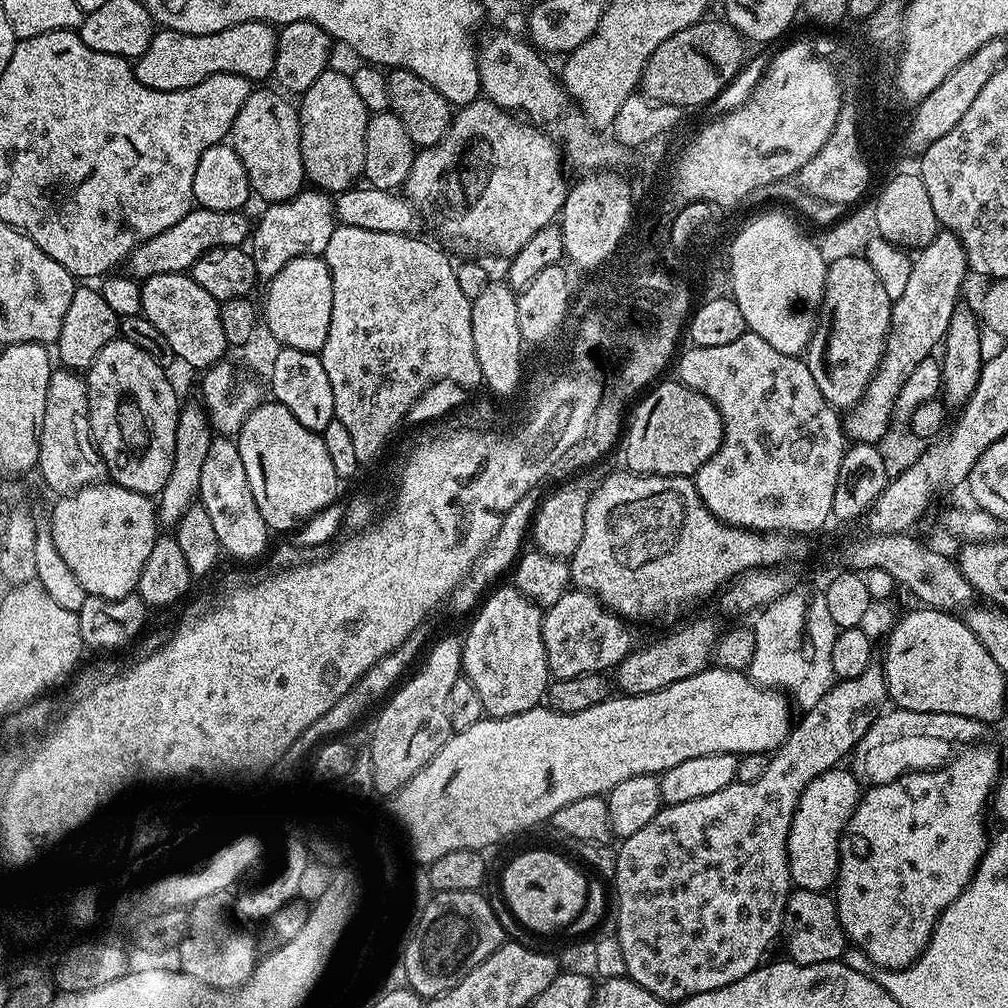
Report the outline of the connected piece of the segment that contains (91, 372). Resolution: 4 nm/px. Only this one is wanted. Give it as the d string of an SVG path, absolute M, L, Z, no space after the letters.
M123 338L111 340L98 358L86 370L88 382L88 425L92 431L94 447L104 460L107 475L126 490L155 497L166 486L170 470L174 466L174 434L178 430L178 414L181 401L176 401L176 388L168 381L165 369L146 350L138 350L134 342Z

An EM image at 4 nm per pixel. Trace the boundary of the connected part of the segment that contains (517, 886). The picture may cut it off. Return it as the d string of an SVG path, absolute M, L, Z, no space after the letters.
M532 848L529 852L520 852L508 865L504 868L504 900L508 903L510 911L516 915L516 920L524 928L529 928L532 932L556 932L559 928L567 929L574 922L574 918L578 918L578 914L582 914L582 906L586 906L586 894L588 893L589 877L580 873L581 865L579 863L571 864L566 857L560 852L551 852L548 848Z

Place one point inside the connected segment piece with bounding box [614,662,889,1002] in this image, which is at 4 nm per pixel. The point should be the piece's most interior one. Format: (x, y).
(702, 889)

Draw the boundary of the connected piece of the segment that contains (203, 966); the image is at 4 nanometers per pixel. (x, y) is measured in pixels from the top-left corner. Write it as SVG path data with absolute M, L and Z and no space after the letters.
M205 898L187 909L184 936L178 949L178 968L211 988L240 988L256 968L258 951L252 945L251 938L232 925L233 917L230 912L228 917L220 902L216 898Z

